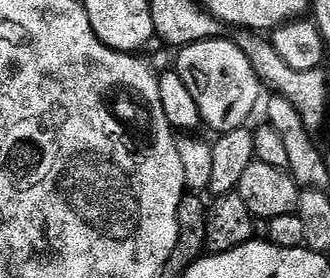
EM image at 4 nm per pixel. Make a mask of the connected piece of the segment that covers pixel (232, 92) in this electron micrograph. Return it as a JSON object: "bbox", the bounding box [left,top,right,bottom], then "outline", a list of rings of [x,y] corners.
{"bbox":[173,39,261,135],"outline":[[[212,39],[182,46],[173,69],[179,73],[182,83],[188,88],[197,103],[197,111],[204,126],[208,125],[215,135],[222,135],[248,124],[251,112],[259,101],[261,82],[253,71],[245,51],[234,40]]]}

